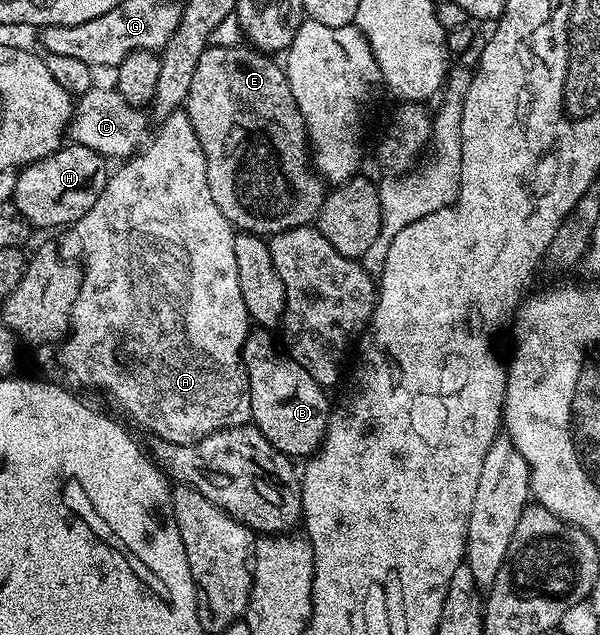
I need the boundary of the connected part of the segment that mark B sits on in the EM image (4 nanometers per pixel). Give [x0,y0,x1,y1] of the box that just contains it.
[243,326,328,458]

